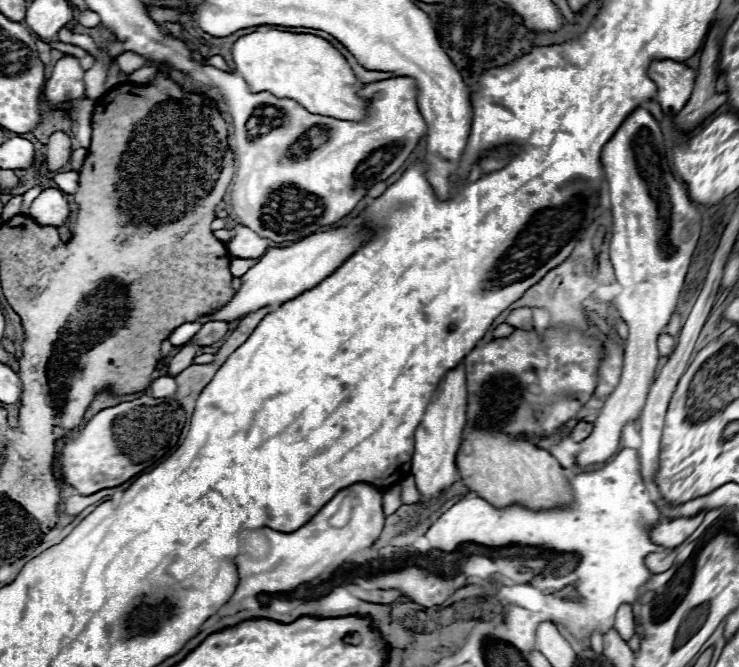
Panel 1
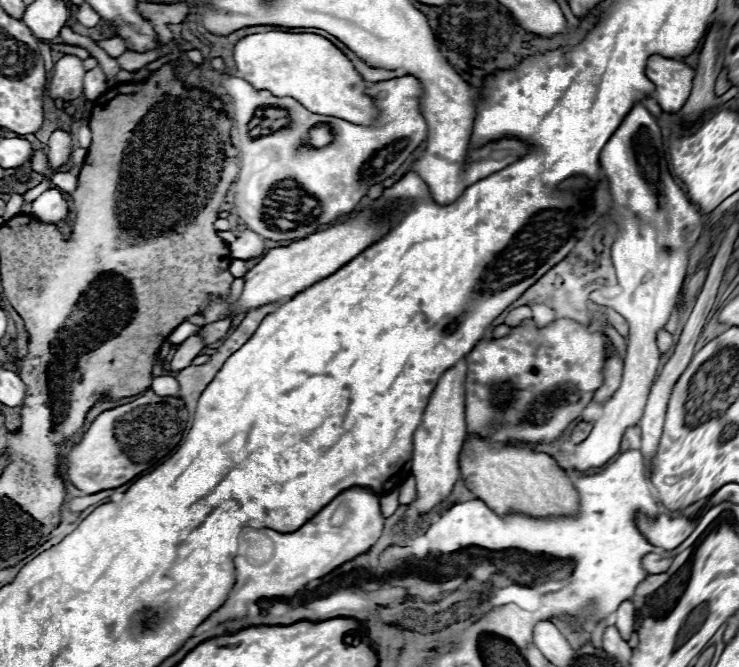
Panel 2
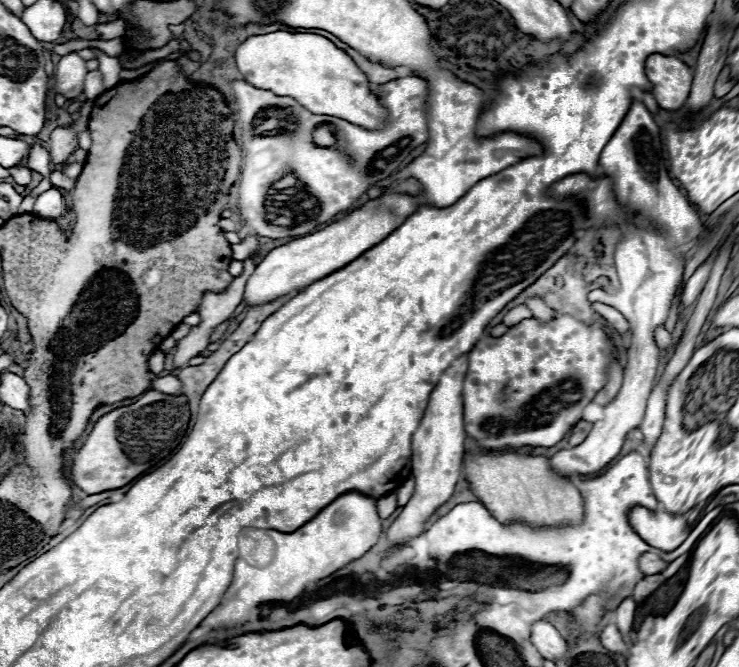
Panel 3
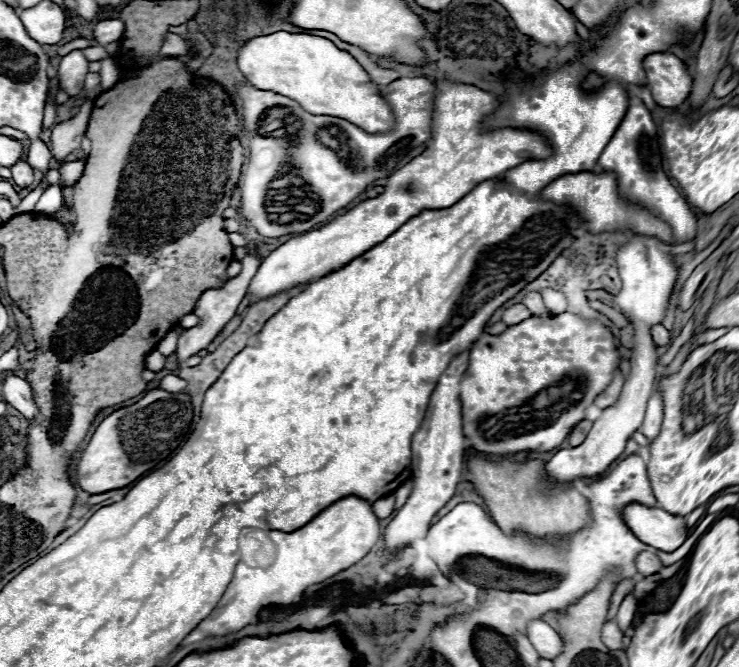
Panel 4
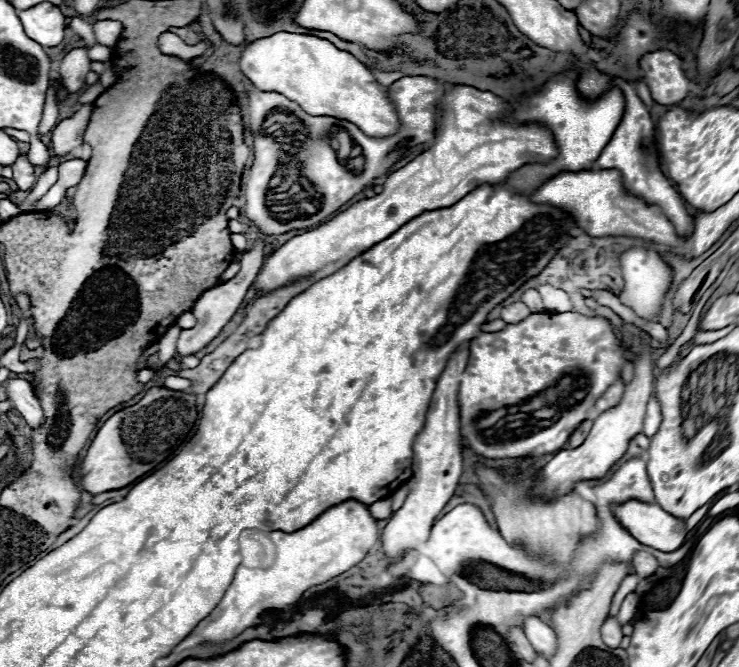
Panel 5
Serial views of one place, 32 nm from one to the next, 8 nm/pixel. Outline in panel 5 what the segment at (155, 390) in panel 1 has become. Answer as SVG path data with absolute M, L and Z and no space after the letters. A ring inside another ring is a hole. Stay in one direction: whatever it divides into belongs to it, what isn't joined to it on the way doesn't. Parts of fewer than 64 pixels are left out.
M168 376L168 378L164 378L164 384L162 384L164 388L168 388L168 390L188 390L190 388L190 382L186 380L186 378L180 378L180 376Z

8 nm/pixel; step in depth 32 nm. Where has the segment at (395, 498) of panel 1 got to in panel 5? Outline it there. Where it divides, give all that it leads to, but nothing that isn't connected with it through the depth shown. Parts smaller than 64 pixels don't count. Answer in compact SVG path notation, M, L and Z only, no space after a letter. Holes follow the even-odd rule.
M384 498L380 502L374 502L370 504L370 512L376 520L384 520L384 518L390 518L392 516L392 498Z

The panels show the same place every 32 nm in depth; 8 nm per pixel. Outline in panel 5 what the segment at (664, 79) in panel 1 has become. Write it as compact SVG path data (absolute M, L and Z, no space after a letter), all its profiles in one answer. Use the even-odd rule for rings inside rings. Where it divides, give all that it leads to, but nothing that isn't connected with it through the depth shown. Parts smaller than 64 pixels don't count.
M670 50L648 52L640 60L652 98L664 106L680 104L692 88L690 78L682 70L682 60Z

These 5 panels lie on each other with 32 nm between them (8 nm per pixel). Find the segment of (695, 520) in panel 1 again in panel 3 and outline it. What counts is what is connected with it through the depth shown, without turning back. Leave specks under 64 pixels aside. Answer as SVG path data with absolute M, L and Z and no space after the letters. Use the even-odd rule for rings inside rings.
M634 508L634 510L630 512L630 522L632 522L634 530L640 534L640 538L642 538L644 542L648 542L650 546L660 548L660 550L664 550L664 552L676 550L676 548L688 538L688 534L690 534L692 528L694 528L694 524L690 526L684 516L674 516L674 514L668 514L668 512L650 512L650 510L646 510L646 508Z

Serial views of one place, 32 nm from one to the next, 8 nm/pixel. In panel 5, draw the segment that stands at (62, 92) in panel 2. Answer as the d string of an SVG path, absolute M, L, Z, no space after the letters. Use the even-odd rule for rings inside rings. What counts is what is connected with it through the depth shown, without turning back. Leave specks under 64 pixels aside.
M74 48L60 62L60 84L70 92L78 92L84 86L84 78L90 72L90 60L86 48Z

